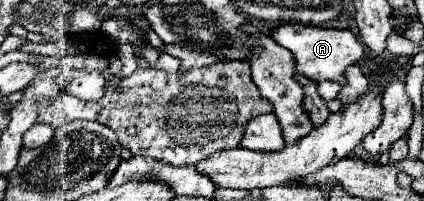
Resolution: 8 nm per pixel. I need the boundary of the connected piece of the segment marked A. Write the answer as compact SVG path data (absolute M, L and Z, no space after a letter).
M282 24L274 28L270 36L274 38L274 42L280 42L280 46L292 52L296 72L306 76L312 82L336 80L344 84L344 70L350 64L356 64L364 54L364 46L356 40L356 36L350 30L320 28L320 26L308 26L308 24Z

